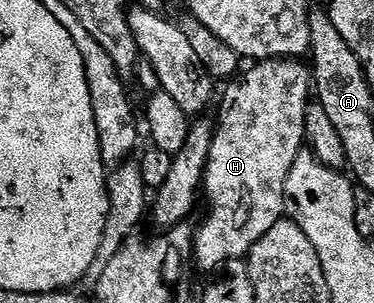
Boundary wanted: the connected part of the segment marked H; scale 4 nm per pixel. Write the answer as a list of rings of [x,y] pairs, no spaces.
[[[278,59],[275,61],[259,61],[256,62],[243,76],[240,78],[241,85],[237,85],[225,97],[225,114],[221,117],[221,122],[216,122],[215,132],[213,134],[213,142],[211,143],[211,155],[209,162],[205,168],[205,179],[203,182],[203,197],[209,200],[209,214],[205,217],[205,222],[198,227],[195,232],[195,240],[192,252],[197,253],[197,261],[205,269],[213,269],[224,267],[231,261],[240,261],[248,258],[249,252],[255,247],[255,243],[259,243],[259,239],[263,239],[263,235],[267,235],[267,231],[271,231],[271,227],[275,227],[277,221],[282,220],[287,213],[287,202],[285,199],[285,180],[291,171],[291,167],[295,163],[295,159],[303,152],[305,140],[305,116],[311,104],[311,69],[304,60],[301,59]]]

